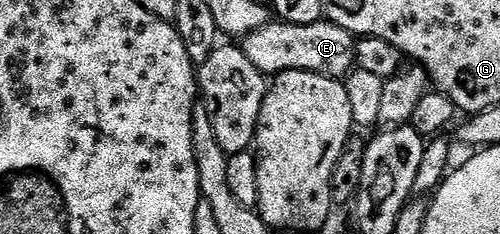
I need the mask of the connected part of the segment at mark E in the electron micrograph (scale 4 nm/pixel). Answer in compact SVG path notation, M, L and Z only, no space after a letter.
M327 19L310 26L294 26L283 22L266 23L256 32L243 37L242 49L246 58L265 74L313 72L344 78L353 71L356 63L356 40L352 33L342 30L342 26Z

